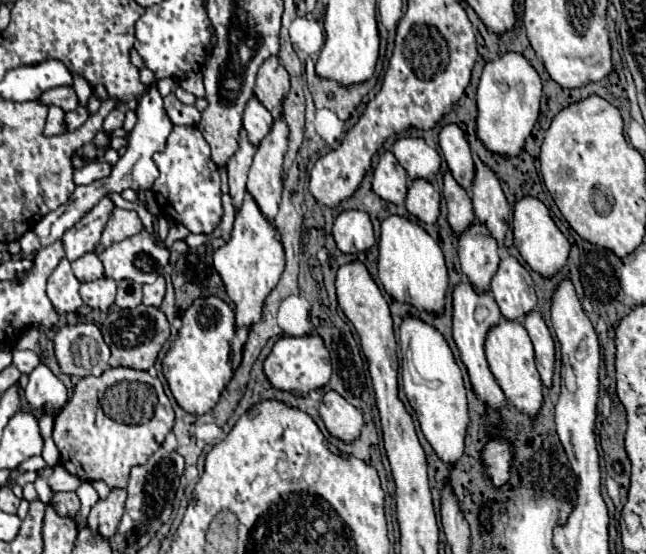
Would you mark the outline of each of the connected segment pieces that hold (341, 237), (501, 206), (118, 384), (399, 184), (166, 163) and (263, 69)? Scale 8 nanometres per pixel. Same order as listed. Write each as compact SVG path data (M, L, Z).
M359 209L341 211L335 217L333 237L335 237L337 247L343 253L351 253L351 255L361 253L361 251L369 251L375 243L371 219L365 211L359 211Z
M481 159L475 163L475 177L471 185L471 199L475 217L489 227L489 233L497 239L499 247L503 247L507 219L509 219L509 203L503 195L501 181Z
M115 367L103 371L103 375L99 377L93 375L85 377L75 385L73 399L69 399L67 405L55 417L53 439L61 453L61 465L69 473L85 481L103 479L111 489L127 487L129 469L133 465L143 465L149 459L149 455L161 447L165 435L173 429L173 421L175 421L175 413L159 377L151 377L147 371Z
M385 151L373 171L373 191L391 203L401 203L407 195L407 171L391 151Z
M173 127L167 137L167 147L161 159L155 159L159 177L153 183L153 193L163 215L169 215L175 223L181 223L189 233L211 235L223 217L221 207L221 179L219 167L211 159L209 143L197 127Z
M271 55L271 59L265 59L259 67L255 95L269 111L275 111L283 103L287 91L289 91L289 75L285 67L279 63L279 59Z

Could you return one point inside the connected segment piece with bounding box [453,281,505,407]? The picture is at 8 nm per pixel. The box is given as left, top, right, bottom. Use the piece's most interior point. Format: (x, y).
(474, 313)

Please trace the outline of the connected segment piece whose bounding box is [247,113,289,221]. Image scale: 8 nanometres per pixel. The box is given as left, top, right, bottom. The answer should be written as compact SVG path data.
M277 113L269 133L261 139L261 143L257 147L257 153L253 157L253 165L249 169L249 179L247 179L247 191L255 197L259 209L271 221L277 215L277 207L279 207L281 191L283 191L283 157L287 151L287 135L289 135L289 127L287 127L283 115Z

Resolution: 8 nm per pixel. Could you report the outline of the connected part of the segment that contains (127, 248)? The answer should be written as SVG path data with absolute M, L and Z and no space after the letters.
M143 227L137 235L111 243L111 247L105 247L97 257L103 261L107 277L117 281L131 279L145 285L163 275L169 251L155 245L149 231Z

